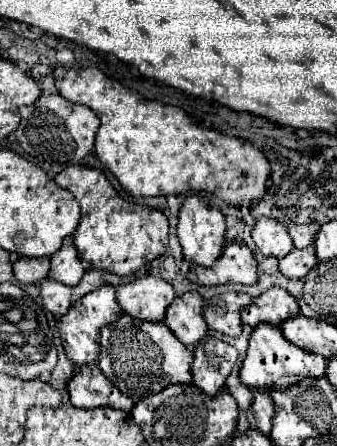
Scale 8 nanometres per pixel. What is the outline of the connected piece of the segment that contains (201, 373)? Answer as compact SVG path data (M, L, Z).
M214 336L204 338L194 346L194 364L192 376L194 384L204 390L208 396L216 396L232 372L232 366L238 360L238 350Z

